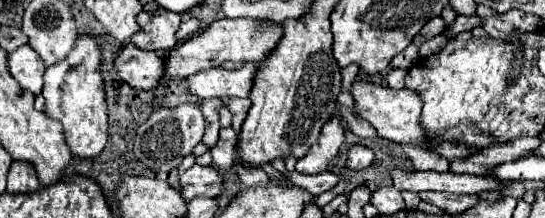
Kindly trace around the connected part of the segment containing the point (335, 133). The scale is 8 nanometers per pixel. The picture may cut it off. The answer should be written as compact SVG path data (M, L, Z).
M332 117L322 133L320 139L310 147L310 153L304 159L298 159L296 171L298 173L322 173L328 163L338 155L340 147L344 143L344 128L338 117Z

